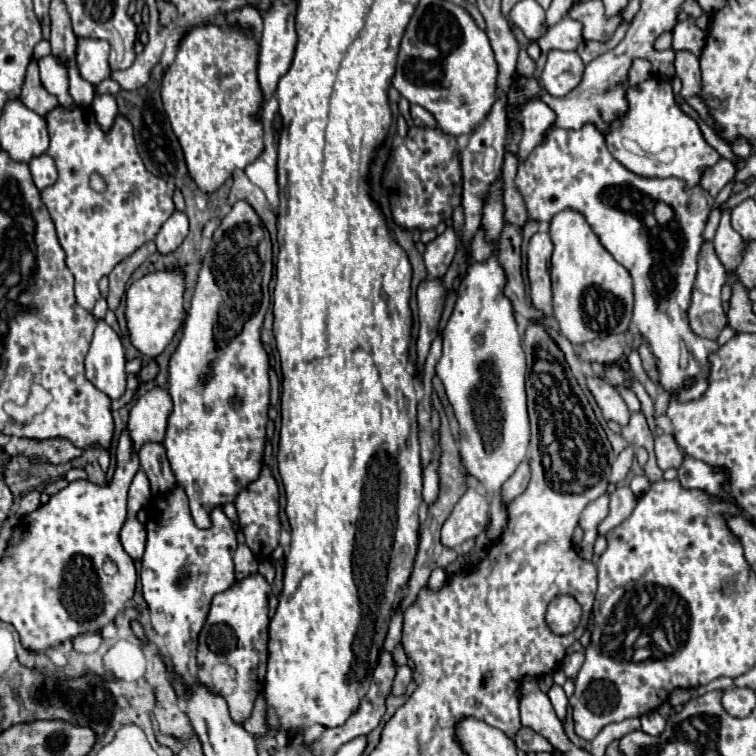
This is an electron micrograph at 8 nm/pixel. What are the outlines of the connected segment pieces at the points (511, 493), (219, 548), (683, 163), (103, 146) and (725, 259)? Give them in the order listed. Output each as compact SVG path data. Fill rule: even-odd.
M527 460L515 470L515 474L503 484L501 488L501 500L503 500L503 506L507 508L511 504L511 500L515 500L517 496L521 496L525 490L527 490L527 484L529 484L529 464Z
M175 488L167 498L153 500L149 514L153 516L149 516L145 524L147 548L141 560L143 596L149 604L153 630L159 634L167 652L171 654L175 674L179 674L187 688L193 688L197 684L197 636L207 618L211 598L235 584L235 532L221 508L215 508L211 514L213 526L209 530L199 530L191 518L183 488ZM197 546L205 546L207 552L199 554Z
M649 76L637 86L627 86L627 110L617 116L605 134L609 152L633 174L645 178L679 178L685 188L699 184L703 170L711 168L721 156L707 144L699 124L687 116L675 100L669 78Z
M59 106L53 112L49 112L45 120L47 120L49 138L51 138L51 146L49 146L47 154L55 160L55 164L59 168L59 178L53 186L49 186L41 192L41 198L43 198L43 204L47 206L51 220L57 228L59 244L65 250L65 264L75 276L77 304L85 310L93 310L95 302L99 300L97 282L105 274L109 274L123 258L133 254L141 244L153 240L155 234L159 232L159 228L163 226L163 222L173 214L175 208L173 208L173 200L171 200L171 190L165 180L153 176L145 168L145 164L137 152L133 128L125 116L121 116L121 114L117 116L115 128L109 134L105 134L99 128L93 112L89 108L81 108L81 106L77 110L67 110L67 108ZM91 172L103 174L103 178L107 180L105 192L91 190L91 186L89 186Z
M729 212L721 214L721 224L719 224L719 230L717 230L715 238L713 238L713 246L715 246L715 252L719 254L725 270L733 272L737 268L739 260L741 260L745 240L733 230Z

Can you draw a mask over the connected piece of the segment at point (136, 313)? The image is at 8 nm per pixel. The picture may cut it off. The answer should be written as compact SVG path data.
M155 272L143 276L127 288L127 326L129 338L137 350L147 356L157 356L171 342L183 318L183 274L181 272Z

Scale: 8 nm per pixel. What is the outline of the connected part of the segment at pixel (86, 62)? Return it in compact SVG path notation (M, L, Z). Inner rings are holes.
M79 40L77 48L77 60L79 60L79 72L81 76L97 86L105 78L111 76L109 64L109 44L103 40Z

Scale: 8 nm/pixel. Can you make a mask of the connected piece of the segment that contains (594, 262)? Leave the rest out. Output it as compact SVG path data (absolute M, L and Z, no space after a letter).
M573 210L559 212L551 220L551 240L553 240L553 258L551 258L551 282L553 282L553 316L559 322L561 334L573 344L583 344L599 336L623 334L631 322L633 310L633 286L629 272L601 246L599 238L591 232L587 220Z

